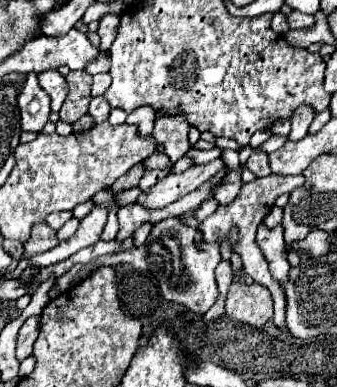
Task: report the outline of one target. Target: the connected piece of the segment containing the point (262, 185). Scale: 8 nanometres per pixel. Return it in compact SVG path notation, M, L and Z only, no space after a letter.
M269 174L265 178L255 178L253 182L247 182L243 184L239 196L233 200L233 204L229 206L219 206L205 222L201 222L201 232L203 232L203 240L207 242L219 242L223 236L229 236L229 230L233 226L239 228L239 242L235 246L235 250L241 254L243 258L243 266L247 268L249 276L263 284L265 288L269 288L269 292L273 294L273 300L275 300L275 314L273 314L273 322L275 326L281 326L285 328L285 294L279 290L277 282L271 278L269 270L267 270L267 260L261 256L261 250L255 246L255 230L257 230L257 224L263 222L263 218L267 216L267 212L275 206L275 200L281 196L281 194L291 194L295 188L303 186L305 178L303 176L281 176L281 174Z

